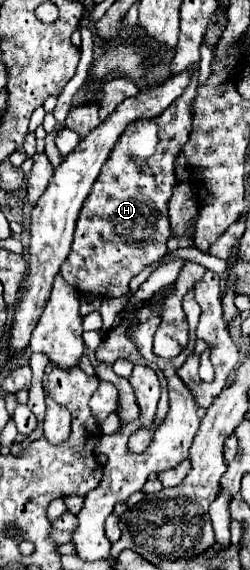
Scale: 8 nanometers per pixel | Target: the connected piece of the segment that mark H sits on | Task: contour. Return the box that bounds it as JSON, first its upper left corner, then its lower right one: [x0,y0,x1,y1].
[60,65,198,297]

